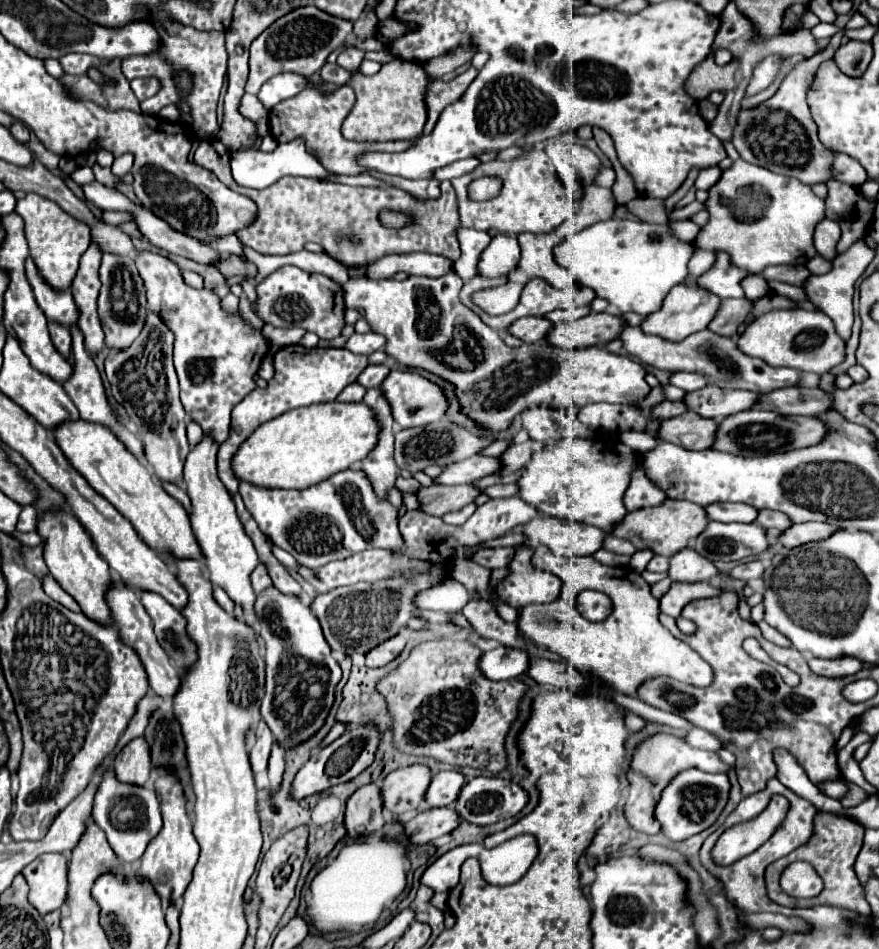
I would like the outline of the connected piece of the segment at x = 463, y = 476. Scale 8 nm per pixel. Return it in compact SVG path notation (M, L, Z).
M476 455L476 457L468 457L456 465L450 465L448 469L444 469L444 473L436 479L436 483L440 485L460 485L460 483L472 483L478 481L482 477L494 475L502 469L502 461L500 457L484 457L484 455Z

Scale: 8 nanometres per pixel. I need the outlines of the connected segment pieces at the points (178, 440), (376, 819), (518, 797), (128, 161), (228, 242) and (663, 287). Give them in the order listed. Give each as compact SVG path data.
M148 311L142 333L136 341L120 351L112 351L106 357L106 377L112 387L112 395L124 405L130 419L136 423L136 431L144 441L146 461L156 481L182 481L182 467L188 455L188 439L184 425L184 409L178 397L178 377L172 365L174 333L154 313Z
M382 781L368 783L360 787L346 803L346 831L350 837L358 839L372 835L384 827L382 817Z
M474 777L460 791L460 797L456 801L456 811L468 823L490 825L490 823L496 823L500 819L518 815L526 807L526 803L528 803L528 793L518 783L508 781L508 779L498 779L498 777Z
M120 155L120 157L114 161L114 165L112 165L112 173L114 173L116 177L124 177L124 175L130 171L132 163L134 163L134 157L132 157L132 155Z
M236 235L218 237L216 245L218 245L220 253L224 253L224 255L228 255L228 253L238 253L238 255L240 255L240 253L242 253L242 243L238 241L238 237L236 237Z
M612 217L608 221L594 223L582 231L576 231L570 237L566 237L560 245L554 247L554 259L562 267L570 269L570 273L584 287L590 287L598 297L606 299L620 313L634 311L640 315L650 315L662 307L662 301L672 287L682 285L684 281L690 279L688 261L694 251L696 251L696 245L680 241L668 225L650 225L650 223L642 223L642 221Z

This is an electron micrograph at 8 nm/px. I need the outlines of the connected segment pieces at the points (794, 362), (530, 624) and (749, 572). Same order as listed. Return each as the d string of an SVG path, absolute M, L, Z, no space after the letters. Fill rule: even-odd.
M804 309L768 311L756 317L746 327L746 331L736 339L736 345L742 353L750 357L760 357L772 367L792 367L816 375L832 371L846 359L846 343L840 341L840 335L836 333L832 319L828 319L822 311L804 311ZM802 333L810 333L812 337L800 337Z
M544 545L534 547L532 565L540 571L548 571L548 573L560 577L562 579L562 593L552 603L524 605L520 609L516 625L524 637L532 639L536 645L548 649L554 655L562 655L580 673L596 673L598 679L602 679L604 683L608 683L610 687L614 687L616 691L620 691L624 695L636 695L636 689L646 681L646 677L662 677L662 675L690 683L690 685L698 685L698 687L710 685L710 681L712 681L710 665L694 649L690 649L680 639L672 637L672 633L668 633L668 629L664 629L660 625L660 621L658 621L660 601L650 593L650 585L644 581L644 577L640 573L636 573L632 567L602 565L594 557L570 557L570 559L566 559L566 557L558 557L558 555L550 553L550 549ZM584 589L594 589L594 591L606 593L614 601L612 617L608 617L602 623L592 623L592 621L584 619L582 615L578 615L576 597Z
M750 561L750 563L744 563L744 565L738 565L730 571L730 577L732 579L740 579L740 581L750 581L750 579L758 579L762 577L764 573L764 567L760 561Z

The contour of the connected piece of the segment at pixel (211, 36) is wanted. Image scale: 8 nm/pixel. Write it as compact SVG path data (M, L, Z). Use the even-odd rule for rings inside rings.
M158 17L154 21L156 29L160 29L160 37L164 41L164 49L152 57L128 57L122 61L122 71L128 81L136 77L158 77L162 81L162 89L158 95L152 99L142 101L142 111L148 115L158 115L158 111L166 105L172 105L180 99L178 89L174 85L172 73L174 69L188 69L194 75L194 89L188 97L188 103L192 107L192 117L194 117L194 133L204 139L204 137L216 137L216 129L220 127L216 121L216 105L220 97L220 89L224 83L226 75L226 63L228 63L228 53L226 53L225 32L224 31L196 31L192 27L184 25L164 25L164 17Z

